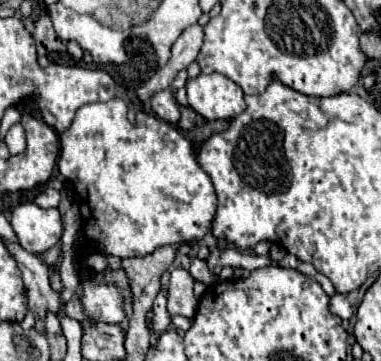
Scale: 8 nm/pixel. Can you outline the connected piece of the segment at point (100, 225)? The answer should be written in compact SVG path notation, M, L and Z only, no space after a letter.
M112 98L112 100L108 100L108 102L86 104L86 106L82 106L82 108L76 112L76 116L74 116L70 128L64 130L64 132L60 134L62 152L60 152L60 160L58 160L58 170L60 170L60 174L62 174L66 180L70 180L70 182L74 184L76 192L78 192L80 198L82 198L82 204L80 204L82 234L84 234L88 246L82 248L82 250L78 250L78 278L80 278L80 284L82 284L80 304L82 304L84 320L94 322L94 324L98 324L98 322L118 324L118 322L122 322L122 320L126 318L126 308L124 308L124 298L122 298L120 288L118 288L116 284L112 284L112 282L102 282L102 280L98 280L98 278L96 278L96 270L94 270L92 266L86 264L86 258L88 258L90 254L100 252L100 254L120 256L120 258L126 258L126 256L144 258L144 256L152 254L156 248L160 248L160 246L176 244L176 242L180 242L180 240L188 240L188 242L192 242L192 240L202 240L202 236L204 236L206 232L210 232L212 222L214 222L214 216L216 216L216 194L214 194L214 188L212 188L212 180L208 180L208 174L200 168L200 164L198 164L198 160L196 160L194 152L192 152L192 144L184 138L184 134L180 132L180 128L174 126L174 124L168 124L168 122L164 122L164 120L158 120L156 116L146 114L146 112L140 112L140 114L136 116L136 124L130 124L128 118L126 118L126 114L128 114L126 102L120 100L120 98Z

